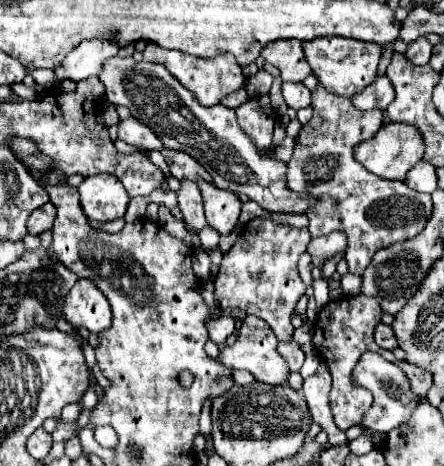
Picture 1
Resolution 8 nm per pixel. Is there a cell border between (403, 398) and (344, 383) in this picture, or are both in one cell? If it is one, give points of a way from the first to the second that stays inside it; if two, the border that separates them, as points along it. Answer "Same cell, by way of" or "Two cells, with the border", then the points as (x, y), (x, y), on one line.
Two cells, with the border (363, 417), (369, 411), (369, 407), (372, 406), (373, 394), (367, 387), (360, 386), (353, 377), (353, 371), (360, 359)

